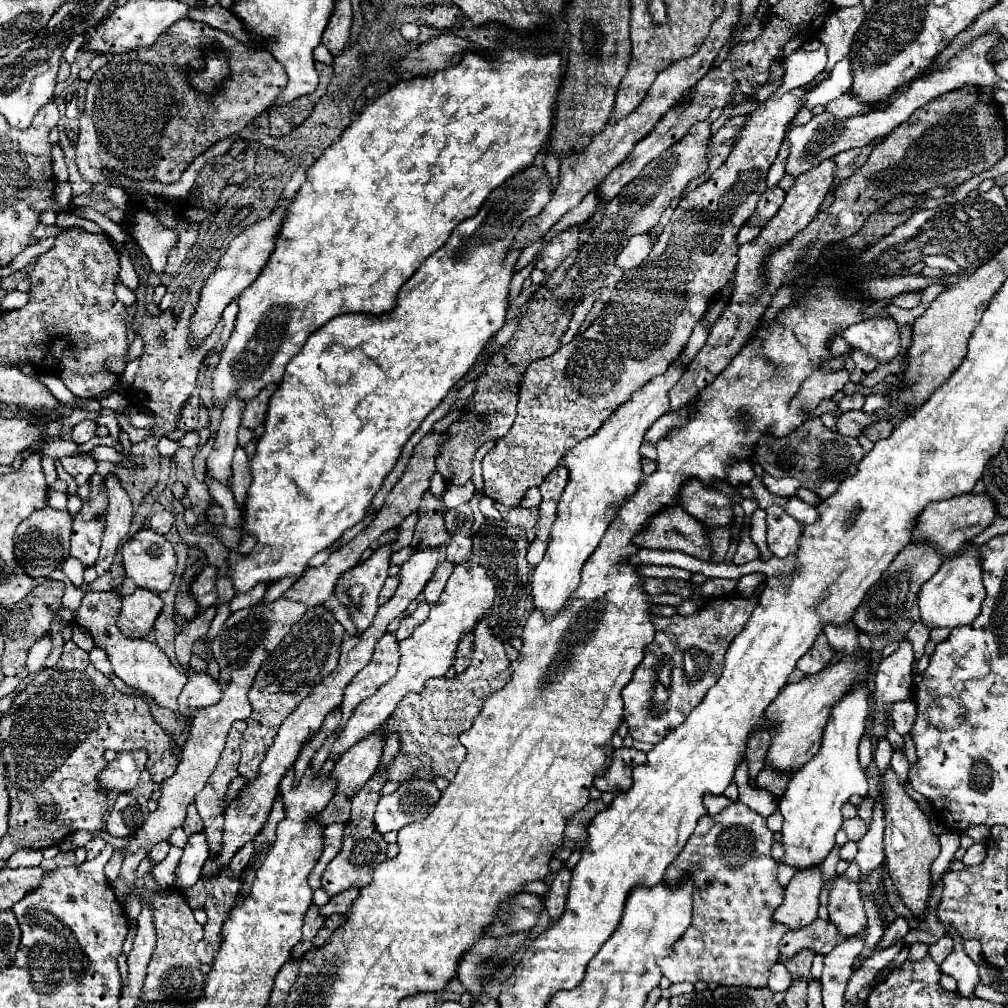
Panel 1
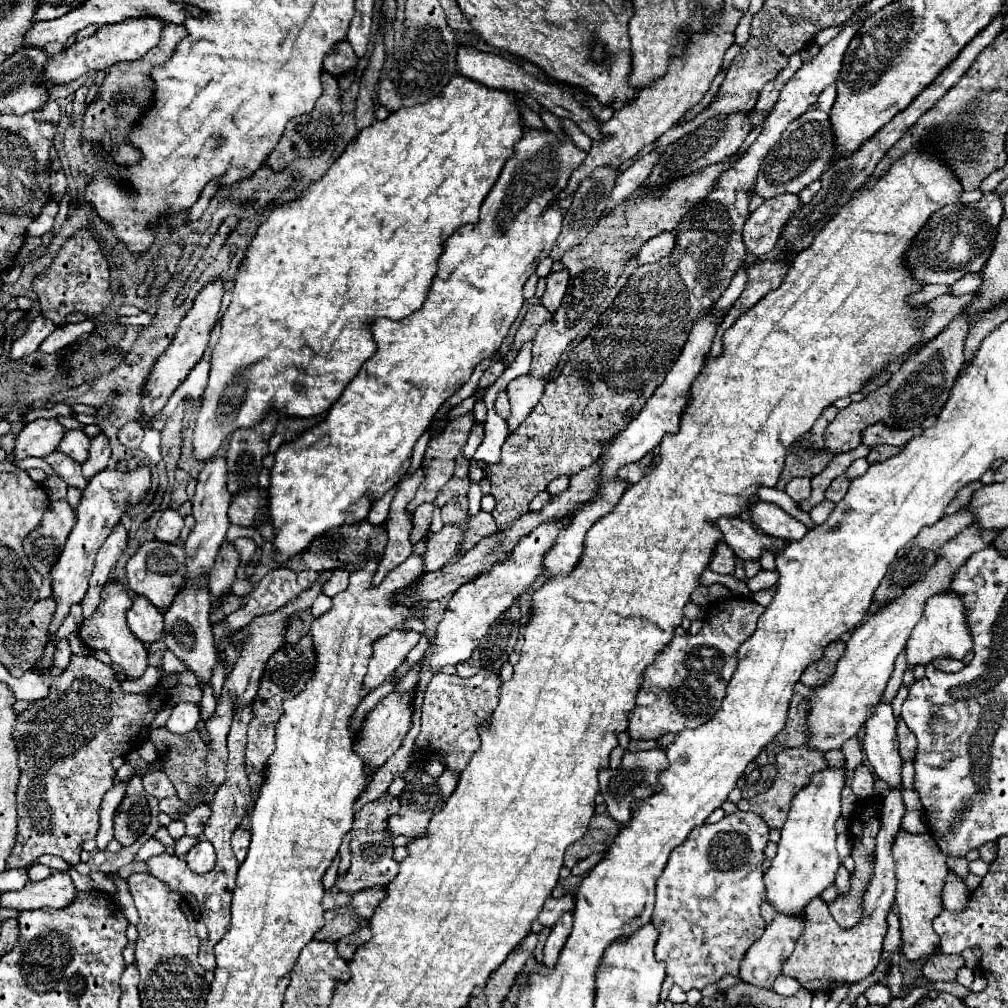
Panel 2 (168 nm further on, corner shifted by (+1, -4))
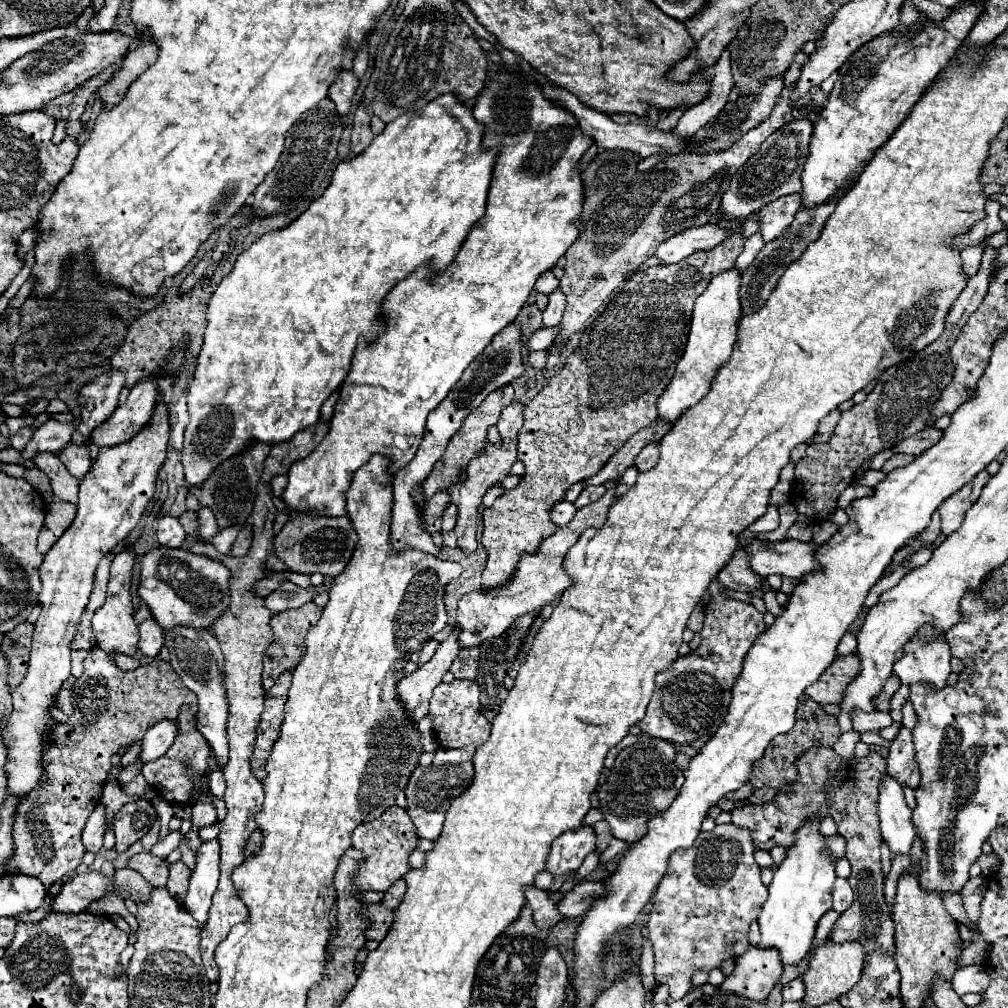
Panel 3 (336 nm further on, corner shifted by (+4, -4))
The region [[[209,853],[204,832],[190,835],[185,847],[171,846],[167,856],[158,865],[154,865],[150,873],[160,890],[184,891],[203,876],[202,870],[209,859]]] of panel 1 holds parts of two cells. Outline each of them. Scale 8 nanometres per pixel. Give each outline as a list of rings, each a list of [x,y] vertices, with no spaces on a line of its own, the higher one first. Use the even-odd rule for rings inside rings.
[[[204,832],[188,836],[187,844],[182,849],[183,855],[175,871],[175,885],[180,891],[195,885],[203,876],[202,870],[210,853]]]
[[[171,846],[167,856],[158,865],[153,866],[150,873],[153,874],[154,881],[159,885],[160,890],[168,891],[176,889],[175,871],[182,855],[182,848]]]

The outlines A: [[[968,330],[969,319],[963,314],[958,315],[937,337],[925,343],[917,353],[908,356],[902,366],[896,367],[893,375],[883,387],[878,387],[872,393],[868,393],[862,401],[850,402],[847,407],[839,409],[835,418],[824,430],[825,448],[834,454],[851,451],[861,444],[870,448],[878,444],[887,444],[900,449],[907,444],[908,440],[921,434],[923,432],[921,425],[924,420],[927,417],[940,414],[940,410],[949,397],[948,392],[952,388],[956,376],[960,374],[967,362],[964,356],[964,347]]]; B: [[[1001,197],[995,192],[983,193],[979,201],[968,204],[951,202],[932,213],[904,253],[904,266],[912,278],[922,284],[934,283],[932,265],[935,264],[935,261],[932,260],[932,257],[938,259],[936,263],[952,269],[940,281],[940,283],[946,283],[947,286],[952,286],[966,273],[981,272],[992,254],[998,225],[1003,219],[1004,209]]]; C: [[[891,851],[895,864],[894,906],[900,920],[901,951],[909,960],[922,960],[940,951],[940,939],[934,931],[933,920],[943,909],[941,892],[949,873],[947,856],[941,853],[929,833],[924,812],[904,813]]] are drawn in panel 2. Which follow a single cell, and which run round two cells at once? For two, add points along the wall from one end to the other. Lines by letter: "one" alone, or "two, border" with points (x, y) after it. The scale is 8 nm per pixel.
A: two, border (921, 426), (895, 428), (884, 421), (877, 420), (859, 433), (861, 443)
B: one
C: two, border (901, 829), (913, 833), (928, 832)

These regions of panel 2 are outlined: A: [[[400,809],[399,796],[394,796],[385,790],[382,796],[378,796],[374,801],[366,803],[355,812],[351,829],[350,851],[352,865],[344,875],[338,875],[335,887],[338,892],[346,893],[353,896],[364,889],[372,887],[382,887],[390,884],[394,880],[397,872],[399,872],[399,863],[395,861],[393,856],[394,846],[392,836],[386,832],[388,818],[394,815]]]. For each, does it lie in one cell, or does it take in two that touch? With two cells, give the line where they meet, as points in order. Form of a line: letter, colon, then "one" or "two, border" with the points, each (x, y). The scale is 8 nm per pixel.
A: one

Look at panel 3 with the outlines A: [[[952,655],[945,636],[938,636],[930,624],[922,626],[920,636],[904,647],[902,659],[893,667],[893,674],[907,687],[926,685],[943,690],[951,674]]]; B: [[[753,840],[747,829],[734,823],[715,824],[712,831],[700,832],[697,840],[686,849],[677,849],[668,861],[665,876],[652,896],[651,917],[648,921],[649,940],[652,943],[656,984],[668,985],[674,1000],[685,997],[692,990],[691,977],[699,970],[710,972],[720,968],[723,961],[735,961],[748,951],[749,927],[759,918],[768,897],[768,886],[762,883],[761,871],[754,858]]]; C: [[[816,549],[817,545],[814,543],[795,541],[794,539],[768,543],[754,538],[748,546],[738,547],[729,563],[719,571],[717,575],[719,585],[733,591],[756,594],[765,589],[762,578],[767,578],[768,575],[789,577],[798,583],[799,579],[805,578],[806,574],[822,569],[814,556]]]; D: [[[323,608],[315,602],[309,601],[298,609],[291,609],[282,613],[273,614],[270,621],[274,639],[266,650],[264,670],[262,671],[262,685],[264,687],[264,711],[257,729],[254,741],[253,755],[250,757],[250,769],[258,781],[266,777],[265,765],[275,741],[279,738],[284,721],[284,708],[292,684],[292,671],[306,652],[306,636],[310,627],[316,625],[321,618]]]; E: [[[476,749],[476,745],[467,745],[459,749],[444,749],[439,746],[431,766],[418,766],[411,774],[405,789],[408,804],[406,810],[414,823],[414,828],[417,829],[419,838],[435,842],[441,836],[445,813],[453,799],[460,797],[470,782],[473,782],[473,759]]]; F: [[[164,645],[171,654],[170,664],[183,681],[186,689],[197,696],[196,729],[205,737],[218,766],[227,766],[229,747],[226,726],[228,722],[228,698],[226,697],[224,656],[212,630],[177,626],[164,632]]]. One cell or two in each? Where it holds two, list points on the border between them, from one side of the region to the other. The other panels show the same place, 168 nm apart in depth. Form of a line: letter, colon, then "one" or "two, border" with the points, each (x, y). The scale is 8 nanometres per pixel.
A: one
B: one
C: two, border (743, 547), (748, 554), (749, 564), (761, 578)
D: two, border (291, 672), (283, 672), (268, 692), (264, 694)
E: one
F: one

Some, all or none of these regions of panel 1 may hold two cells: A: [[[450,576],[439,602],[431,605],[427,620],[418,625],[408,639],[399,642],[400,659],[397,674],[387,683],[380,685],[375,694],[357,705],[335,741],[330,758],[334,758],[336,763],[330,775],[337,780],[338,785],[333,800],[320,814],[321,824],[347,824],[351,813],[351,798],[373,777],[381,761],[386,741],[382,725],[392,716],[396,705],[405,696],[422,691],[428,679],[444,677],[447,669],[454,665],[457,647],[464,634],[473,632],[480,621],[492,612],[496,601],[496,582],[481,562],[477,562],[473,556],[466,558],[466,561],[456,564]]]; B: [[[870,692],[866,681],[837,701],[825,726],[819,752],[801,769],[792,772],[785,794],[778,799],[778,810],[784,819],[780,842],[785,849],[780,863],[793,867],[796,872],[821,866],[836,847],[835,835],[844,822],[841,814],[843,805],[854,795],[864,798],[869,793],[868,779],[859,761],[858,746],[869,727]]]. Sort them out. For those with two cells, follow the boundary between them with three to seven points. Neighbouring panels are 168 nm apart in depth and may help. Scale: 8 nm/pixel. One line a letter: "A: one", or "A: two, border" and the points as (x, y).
A: two, border (381, 728), (376, 728), (360, 740), (357, 740), (335, 759)
B: one

